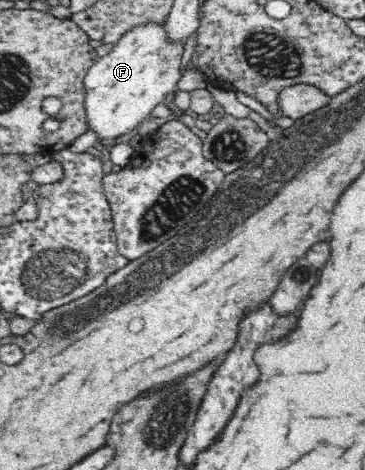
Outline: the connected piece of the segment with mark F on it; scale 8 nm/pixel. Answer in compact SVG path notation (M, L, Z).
M147 20L133 26L113 44L109 54L98 57L84 78L88 128L97 132L98 140L108 142L131 132L151 110L173 92L181 76L185 38L170 38L166 20Z

